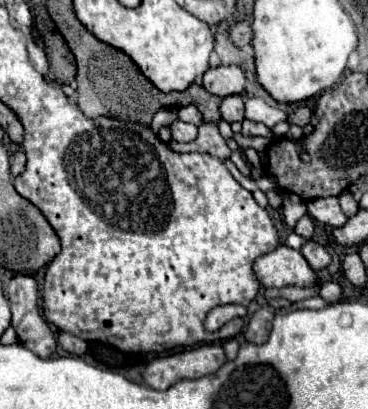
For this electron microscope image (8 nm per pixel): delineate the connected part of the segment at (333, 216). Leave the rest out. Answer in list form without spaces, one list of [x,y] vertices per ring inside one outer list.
[[[333,196],[313,200],[313,206],[309,204],[309,212],[313,214],[313,218],[325,218],[325,222],[335,228],[341,228],[347,222],[347,216],[339,208],[339,200]]]

